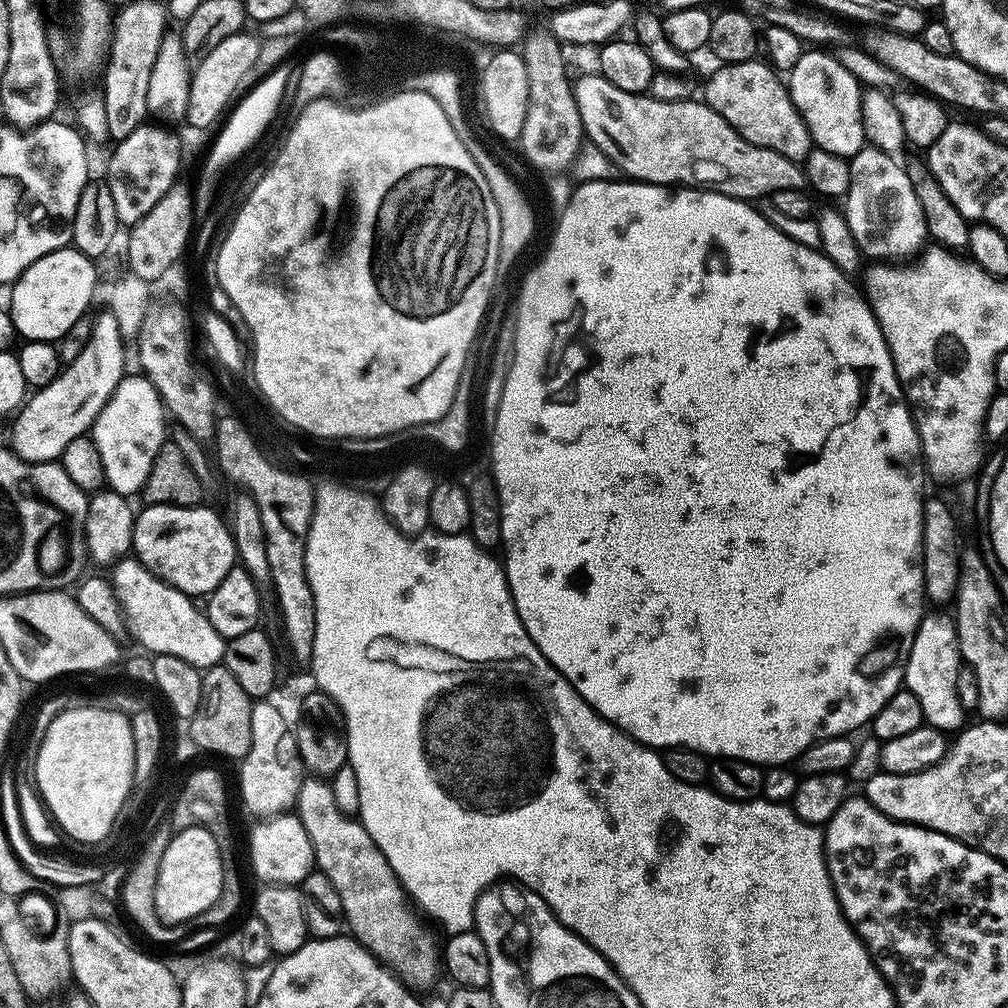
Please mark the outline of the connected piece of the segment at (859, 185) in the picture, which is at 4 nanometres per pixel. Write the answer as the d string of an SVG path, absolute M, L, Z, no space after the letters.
M871 146L861 148L857 156L848 160L850 186L842 200L842 211L861 253L880 262L913 257L929 239L922 205L914 195L914 186L910 186L907 167L900 162Z

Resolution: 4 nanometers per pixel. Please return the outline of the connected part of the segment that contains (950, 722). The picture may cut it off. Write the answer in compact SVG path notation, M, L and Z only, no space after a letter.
M925 615L918 630L912 635L910 654L908 661L904 663L903 687L912 692L914 698L918 698L925 721L945 734L955 733L966 724L966 709L959 701L957 685L961 667L955 619L951 615Z

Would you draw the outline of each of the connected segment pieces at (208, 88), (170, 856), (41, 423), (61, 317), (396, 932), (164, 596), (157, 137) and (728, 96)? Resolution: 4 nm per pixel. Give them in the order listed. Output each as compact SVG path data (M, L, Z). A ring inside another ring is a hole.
M241 30L234 33L230 38L226 38L222 42L218 42L218 46L214 46L214 50L203 53L199 57L200 65L191 69L191 80L189 82L189 101L186 107L184 120L192 128L208 128L216 119L219 121L225 115L226 109L233 103L236 91L240 88L240 83L248 76L248 71L256 64L256 59L260 56L261 41L255 35L247 36L247 31Z
M182 828L181 832L173 837L166 847L166 852L161 858L161 868L157 874L157 884L154 890L154 906L157 910L157 918L165 925L184 924L195 915L209 910L217 901L222 890L223 862L219 856L218 844L214 834L205 828Z
M107 310L101 311L100 317L95 317L92 325L92 337L86 342L86 350L74 358L45 388L37 388L27 397L26 403L15 413L16 421L12 424L11 451L22 460L29 460L32 464L46 464L59 461L62 450L74 442L74 438L85 435L98 418L102 406L114 394L118 382L125 377L123 370L123 354L126 341L119 334L118 322Z
M62 246L33 260L30 267L11 285L10 311L17 333L25 341L58 342L74 326L85 319L88 303L96 292L96 268L93 257L82 254L74 246Z
M320 778L305 779L304 785L298 790L294 812L300 817L302 826L306 826L306 834L316 855L315 867L322 874L326 874L330 882L334 882L334 890L338 890L338 898L342 898L347 931L358 943L364 945L371 956L389 968L406 987L413 990L430 987L442 976L441 945L438 940L436 944L435 934L424 925L425 917L414 907L408 891L400 885L400 880L394 874L390 862L386 862L382 850L378 850L374 838L370 838L359 819L349 818L337 810L331 783Z
M135 558L117 560L110 579L120 607L124 609L124 621L130 636L132 632L145 653L182 658L182 662L201 670L213 668L223 661L226 641L214 626L210 626L207 615L196 609L197 601L193 597L157 578Z
M143 124L136 127L132 134L115 143L116 148L104 173L104 179L110 186L110 194L113 195L118 220L126 228L132 227L145 217L179 177L177 174L182 150L179 138L163 125L151 125Z
M763 59L747 60L737 64L720 64L717 72L702 84L702 99L715 112L722 114L746 142L778 150L786 158L803 162L814 146L812 135L803 118L798 114L788 93L788 85L775 68ZM780 79L780 80L779 80Z

